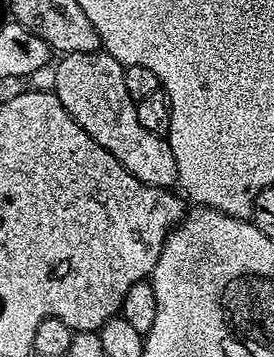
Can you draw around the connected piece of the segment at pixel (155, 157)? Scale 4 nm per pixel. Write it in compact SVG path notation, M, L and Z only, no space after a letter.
M101 50L61 56L56 63L56 85L53 92L64 105L64 109L68 109L70 116L82 126L84 133L88 133L88 137L92 137L92 141L96 141L101 147L106 147L108 153L112 153L116 161L120 161L120 165L128 169L128 173L150 187L170 189L177 184L176 157L172 157L169 142L156 133L148 133L148 129L140 125L138 104L128 93L128 89L124 89L124 68L112 56Z

